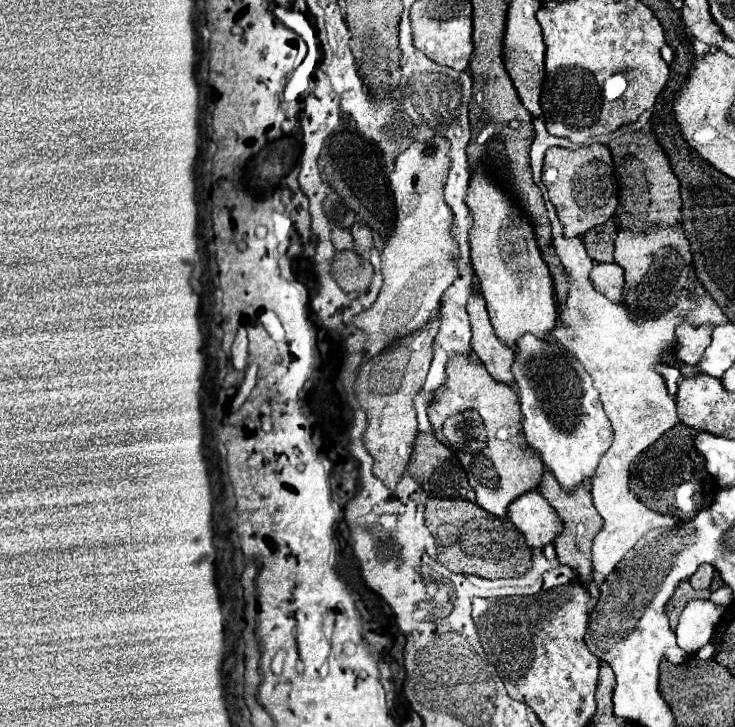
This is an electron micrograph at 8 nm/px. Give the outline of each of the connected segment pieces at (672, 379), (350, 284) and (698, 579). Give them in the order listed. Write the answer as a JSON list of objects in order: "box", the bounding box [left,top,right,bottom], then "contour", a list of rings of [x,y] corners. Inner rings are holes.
[{"box":[658,365,680,393],"contour":[[[662,365],[662,367],[658,367],[660,371],[662,371],[662,375],[664,375],[664,381],[666,381],[666,385],[668,385],[668,391],[670,393],[676,393],[676,389],[678,389],[678,379],[680,379],[680,371],[676,369],[676,367],[670,367],[670,365]]]},{"box":[332,251,374,293],"contour":[[[338,251],[332,261],[332,275],[340,283],[340,289],[346,293],[364,291],[370,287],[374,269],[370,261],[360,257],[354,251]]]},{"box":[688,565,714,589],"contour":[[[700,565],[698,571],[688,581],[694,589],[706,589],[706,587],[710,587],[712,577],[714,577],[714,567],[712,565]]]}]

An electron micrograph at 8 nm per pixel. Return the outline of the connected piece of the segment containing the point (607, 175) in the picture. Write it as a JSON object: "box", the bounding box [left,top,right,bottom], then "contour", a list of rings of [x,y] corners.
{"box":[542,143,618,237],"contour":[[[594,143],[574,151],[550,147],[546,151],[542,179],[564,225],[564,237],[580,237],[592,227],[604,225],[618,207],[618,183],[614,177],[612,155],[606,145]]]}

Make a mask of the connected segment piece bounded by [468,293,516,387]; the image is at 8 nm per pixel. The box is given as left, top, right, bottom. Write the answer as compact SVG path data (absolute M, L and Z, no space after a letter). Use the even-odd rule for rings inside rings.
M480 293L472 295L468 301L468 313L470 313L470 323L472 323L472 351L480 357L488 373L504 383L514 387L516 379L512 375L512 363L514 363L514 351L504 347L500 339L496 339L494 327L488 319L484 299Z

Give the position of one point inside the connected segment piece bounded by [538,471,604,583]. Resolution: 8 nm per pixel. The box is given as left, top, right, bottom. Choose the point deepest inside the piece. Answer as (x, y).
(581, 520)

